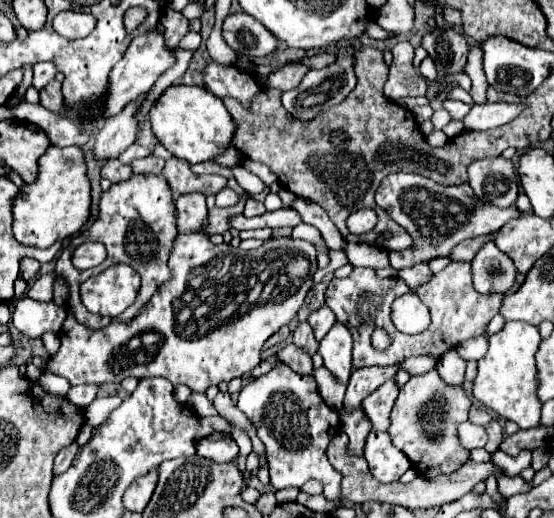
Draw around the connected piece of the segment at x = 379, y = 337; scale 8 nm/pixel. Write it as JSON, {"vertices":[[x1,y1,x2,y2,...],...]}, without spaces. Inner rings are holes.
{"vertices":[[375,328,371,337,372,346,377,350,386,350,391,344,391,339,382,328]]}

